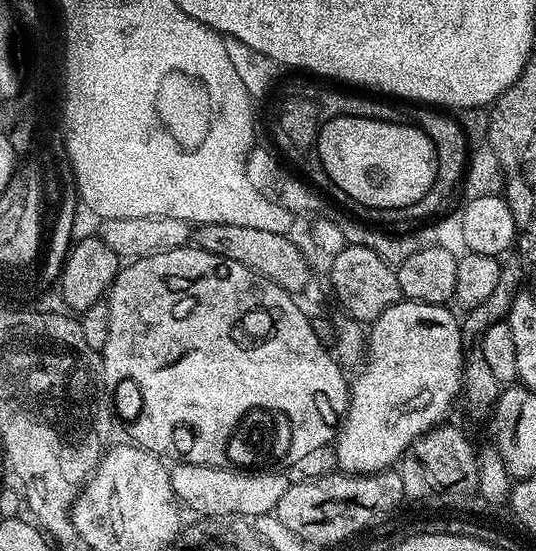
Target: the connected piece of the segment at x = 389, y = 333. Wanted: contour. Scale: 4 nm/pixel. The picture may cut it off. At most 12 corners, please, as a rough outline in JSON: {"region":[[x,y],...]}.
{"region":[[400,300],[370,323],[333,443],[342,473],[394,467],[446,419],[463,331]]}

